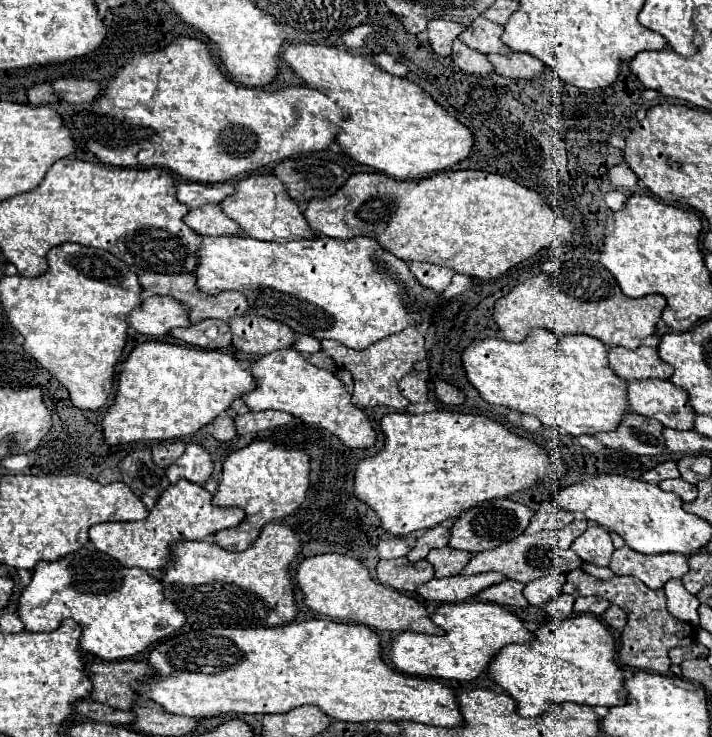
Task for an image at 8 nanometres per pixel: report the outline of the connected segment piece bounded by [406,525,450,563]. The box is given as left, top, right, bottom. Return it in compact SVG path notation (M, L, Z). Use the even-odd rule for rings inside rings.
M444 525L432 527L432 529L424 531L424 535L418 537L414 549L412 549L406 557L408 557L408 561L412 561L412 563L416 563L416 561L420 561L420 559L426 559L428 551L446 547L446 545L448 545L448 539L450 539L450 529L448 529L448 527L444 527Z

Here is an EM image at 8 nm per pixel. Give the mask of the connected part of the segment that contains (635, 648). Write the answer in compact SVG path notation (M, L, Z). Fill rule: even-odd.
M582 569L570 571L566 579L568 581L564 585L564 593L572 597L580 597L580 595L604 597L610 603L618 605L628 615L628 623L620 637L620 663L624 665L630 665L634 669L648 669L664 675L670 669L668 651L676 645L690 645L696 639L696 629L692 625L688 625L686 621L678 621L668 613L664 589L652 591L646 585L640 585L636 577L612 577L602 581L584 573Z

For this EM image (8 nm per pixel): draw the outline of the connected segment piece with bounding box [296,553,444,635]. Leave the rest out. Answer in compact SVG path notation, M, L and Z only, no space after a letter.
M316 555L308 557L300 563L296 581L306 597L306 605L332 619L340 619L342 623L362 623L370 629L386 629L386 631L414 631L414 633L430 633L430 635L444 635L428 615L426 607L420 605L416 599L406 597L404 593L384 587L382 583L372 581L368 569L346 555Z

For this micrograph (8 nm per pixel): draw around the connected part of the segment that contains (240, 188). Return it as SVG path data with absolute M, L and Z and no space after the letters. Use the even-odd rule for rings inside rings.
M252 175L236 185L236 193L220 203L222 211L234 219L250 237L264 241L296 241L296 239L312 239L318 237L314 229L308 225L302 215L300 205L288 197L284 183L280 183L274 175Z

